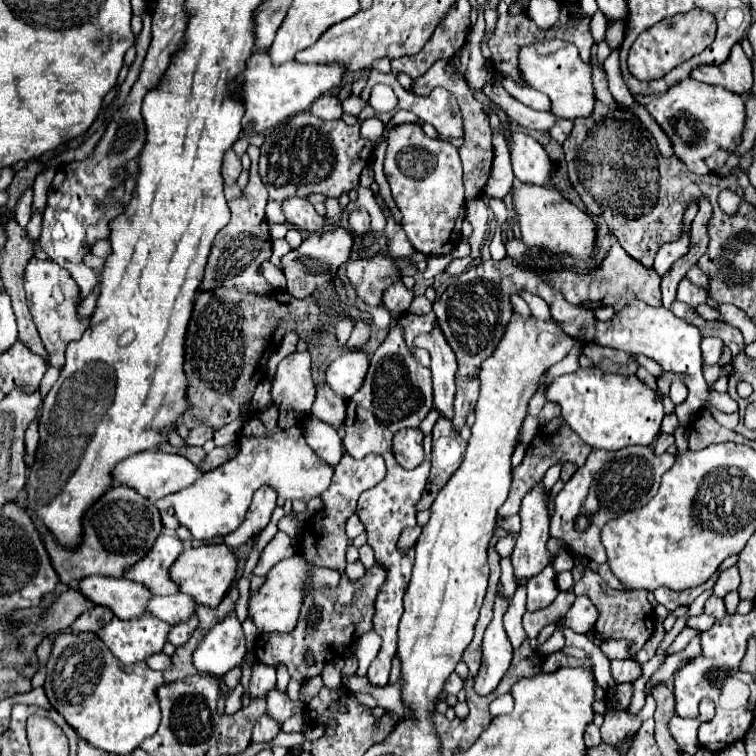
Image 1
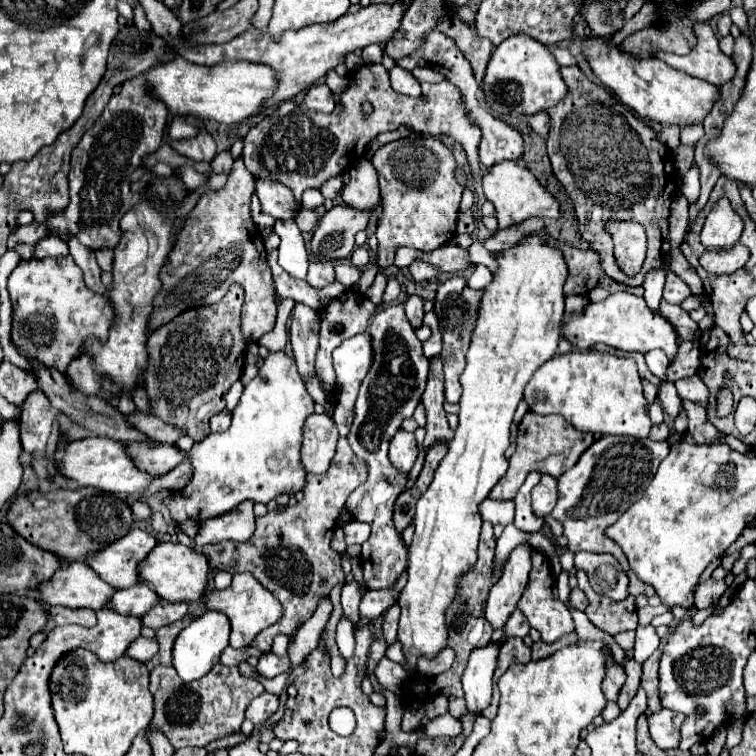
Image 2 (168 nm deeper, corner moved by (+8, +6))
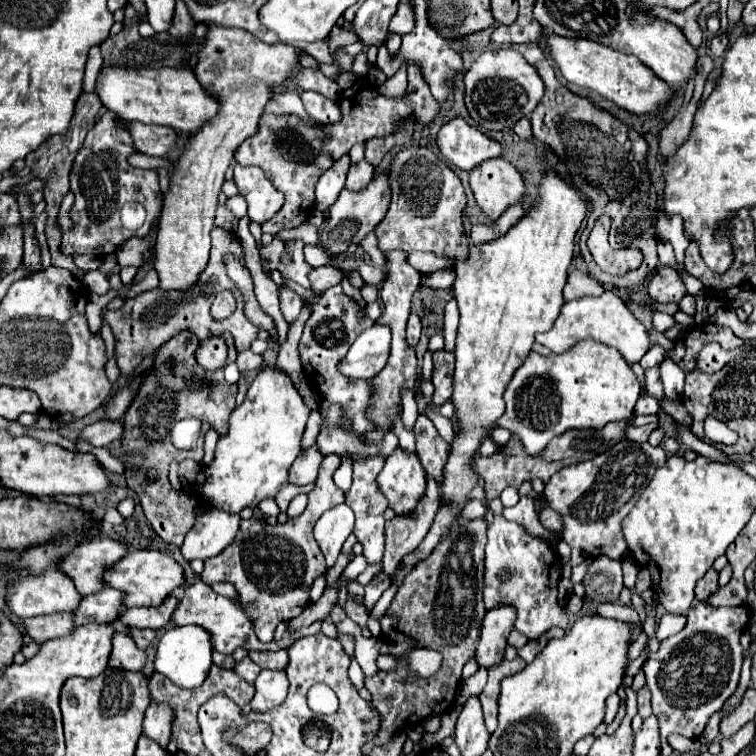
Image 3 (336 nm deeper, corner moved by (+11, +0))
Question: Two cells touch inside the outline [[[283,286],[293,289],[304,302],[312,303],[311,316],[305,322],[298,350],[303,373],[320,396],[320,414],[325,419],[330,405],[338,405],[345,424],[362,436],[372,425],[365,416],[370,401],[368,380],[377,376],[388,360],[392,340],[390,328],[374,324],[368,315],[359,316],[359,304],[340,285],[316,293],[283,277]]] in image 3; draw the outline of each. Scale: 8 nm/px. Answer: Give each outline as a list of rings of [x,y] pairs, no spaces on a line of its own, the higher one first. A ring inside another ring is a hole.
[[[283,277],[283,286],[293,289],[304,302],[312,303],[311,316],[305,322],[298,350],[303,373],[305,373],[306,379],[314,384],[314,388],[317,389],[318,396],[320,396],[320,408],[318,409],[320,414],[325,419],[330,405],[338,405],[345,424],[348,424],[352,432],[362,436],[364,431],[368,431],[372,425],[372,422],[365,416],[365,410],[370,401],[370,385],[368,381],[347,380],[338,371],[338,365],[341,359],[347,355],[357,336],[374,325],[374,321],[371,321],[368,315],[359,316],[359,304],[350,298],[340,285],[333,286],[322,293],[316,293]]]
[[[371,325],[357,336],[338,371],[350,381],[368,381],[385,367],[390,354],[391,330],[384,325]]]

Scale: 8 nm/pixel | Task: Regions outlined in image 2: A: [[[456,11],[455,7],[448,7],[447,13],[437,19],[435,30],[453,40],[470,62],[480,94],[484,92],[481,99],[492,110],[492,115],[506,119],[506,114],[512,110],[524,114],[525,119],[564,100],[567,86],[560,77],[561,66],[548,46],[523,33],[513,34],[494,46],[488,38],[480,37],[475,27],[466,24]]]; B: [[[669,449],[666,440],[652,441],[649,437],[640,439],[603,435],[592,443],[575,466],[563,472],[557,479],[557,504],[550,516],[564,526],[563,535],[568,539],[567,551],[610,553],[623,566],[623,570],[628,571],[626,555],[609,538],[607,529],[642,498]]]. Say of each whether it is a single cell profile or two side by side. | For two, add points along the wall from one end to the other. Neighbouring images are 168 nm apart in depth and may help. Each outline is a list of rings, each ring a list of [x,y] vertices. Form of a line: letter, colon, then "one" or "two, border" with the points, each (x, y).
A: two, border (494, 46), (488, 55), (480, 85)
B: one

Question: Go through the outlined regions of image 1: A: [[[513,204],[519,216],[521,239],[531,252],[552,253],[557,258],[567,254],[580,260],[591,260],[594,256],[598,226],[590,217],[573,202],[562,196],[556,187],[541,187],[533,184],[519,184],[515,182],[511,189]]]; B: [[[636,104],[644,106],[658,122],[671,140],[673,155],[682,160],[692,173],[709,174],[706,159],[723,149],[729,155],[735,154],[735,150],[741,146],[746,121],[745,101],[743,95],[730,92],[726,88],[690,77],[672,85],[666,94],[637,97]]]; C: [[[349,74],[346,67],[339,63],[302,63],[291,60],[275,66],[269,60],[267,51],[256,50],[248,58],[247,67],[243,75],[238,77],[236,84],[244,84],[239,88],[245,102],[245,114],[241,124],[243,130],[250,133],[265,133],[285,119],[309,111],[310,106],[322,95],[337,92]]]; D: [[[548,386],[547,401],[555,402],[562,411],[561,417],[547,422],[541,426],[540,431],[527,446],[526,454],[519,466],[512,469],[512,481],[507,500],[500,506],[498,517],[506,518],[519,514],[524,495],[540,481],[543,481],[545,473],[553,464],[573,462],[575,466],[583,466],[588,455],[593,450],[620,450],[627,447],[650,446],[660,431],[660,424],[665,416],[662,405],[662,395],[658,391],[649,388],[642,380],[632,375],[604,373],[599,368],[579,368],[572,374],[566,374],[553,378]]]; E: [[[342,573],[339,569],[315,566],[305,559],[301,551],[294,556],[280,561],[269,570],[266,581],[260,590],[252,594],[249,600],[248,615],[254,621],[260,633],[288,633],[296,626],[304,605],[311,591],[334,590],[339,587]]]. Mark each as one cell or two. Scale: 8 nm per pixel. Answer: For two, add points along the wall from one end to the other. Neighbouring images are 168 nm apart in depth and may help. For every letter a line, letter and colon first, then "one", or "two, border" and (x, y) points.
A: one
B: one
C: one
D: two, border (561, 416), (567, 425), (593, 449)
E: one

